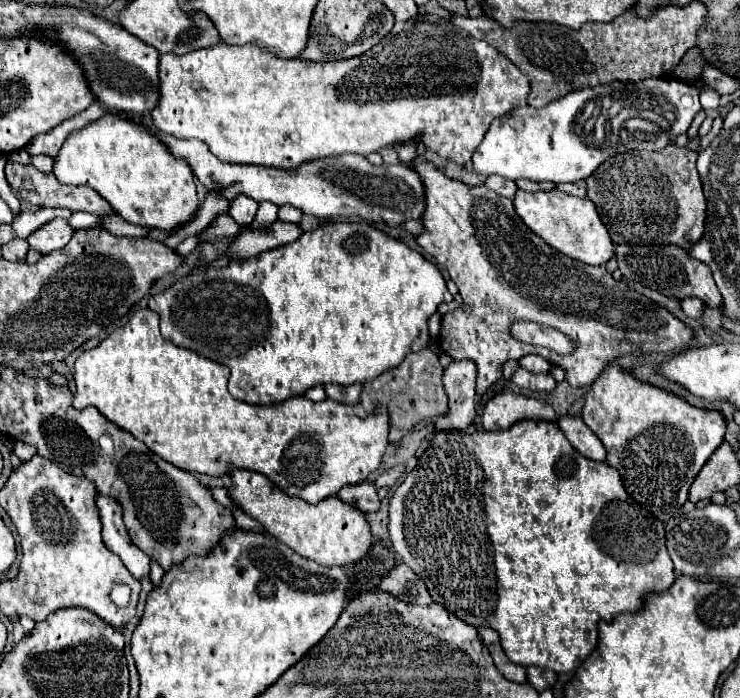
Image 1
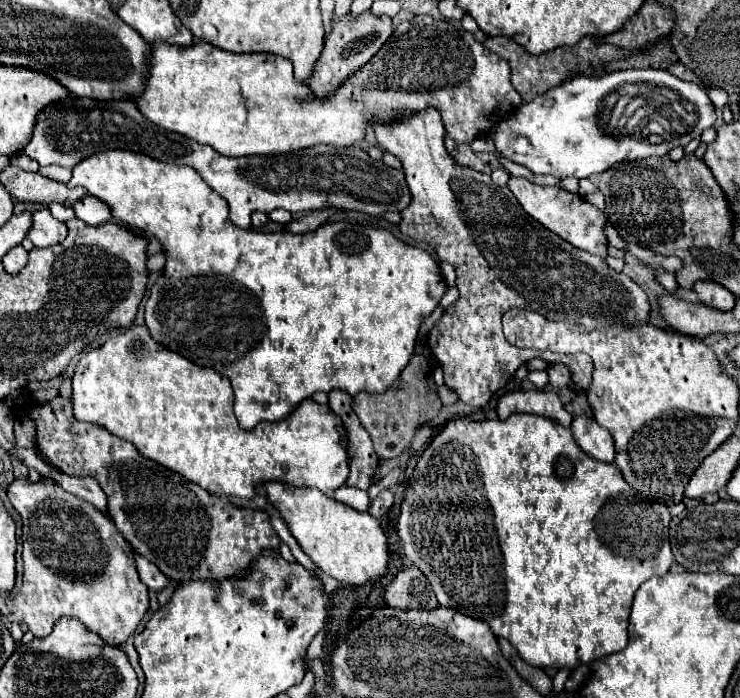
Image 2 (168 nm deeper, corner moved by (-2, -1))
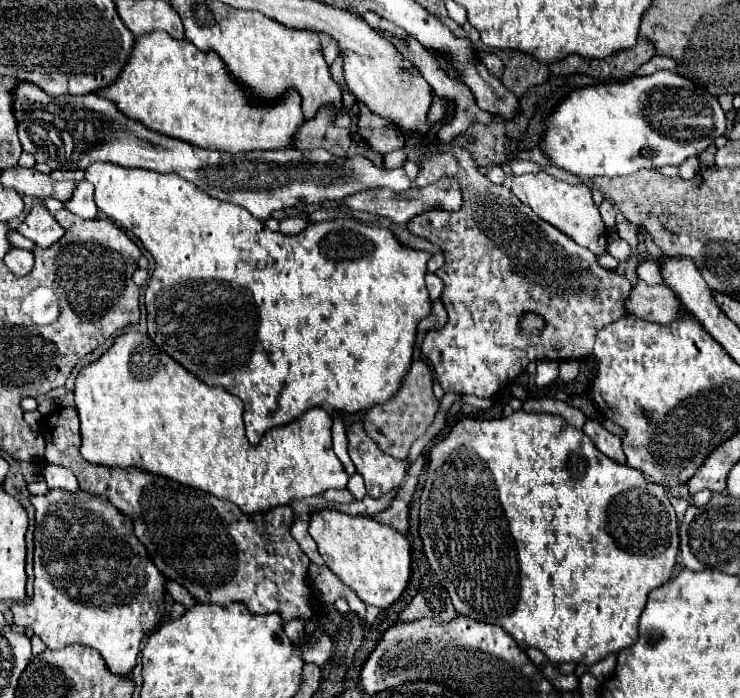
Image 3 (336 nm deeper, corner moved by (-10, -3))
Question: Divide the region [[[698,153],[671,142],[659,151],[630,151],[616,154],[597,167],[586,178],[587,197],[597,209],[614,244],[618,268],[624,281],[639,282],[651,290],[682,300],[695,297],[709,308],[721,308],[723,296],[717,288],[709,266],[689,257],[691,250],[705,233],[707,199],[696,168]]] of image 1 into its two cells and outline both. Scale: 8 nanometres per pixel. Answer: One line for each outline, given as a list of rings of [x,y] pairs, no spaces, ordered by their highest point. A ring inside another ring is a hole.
[[[671,142],[659,151],[630,151],[616,154],[597,167],[586,178],[587,197],[597,209],[599,217],[609,231],[614,247],[629,246],[679,246],[688,251],[705,233],[707,199],[705,198],[699,172],[696,168],[698,153]]]
[[[621,244],[614,249],[618,268],[623,274],[624,281],[639,282],[651,290],[668,297],[682,300],[686,297],[695,297],[704,302],[709,308],[721,308],[723,296],[717,288],[715,279],[709,266],[689,257],[688,251],[679,246],[629,246]]]

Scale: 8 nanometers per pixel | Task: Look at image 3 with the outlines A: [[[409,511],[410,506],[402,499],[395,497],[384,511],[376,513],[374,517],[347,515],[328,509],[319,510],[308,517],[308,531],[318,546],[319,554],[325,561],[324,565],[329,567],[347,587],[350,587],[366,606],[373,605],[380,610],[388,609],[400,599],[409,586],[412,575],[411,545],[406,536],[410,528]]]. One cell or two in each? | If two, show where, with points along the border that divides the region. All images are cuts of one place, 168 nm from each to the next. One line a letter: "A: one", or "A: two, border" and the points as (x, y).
A: two, border (371, 518), (388, 524), (405, 535)

